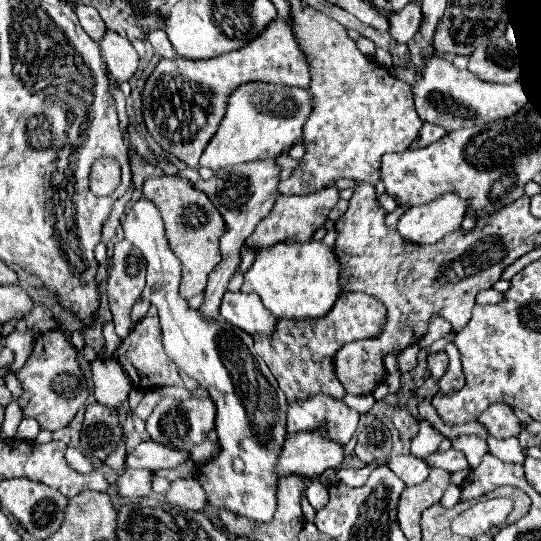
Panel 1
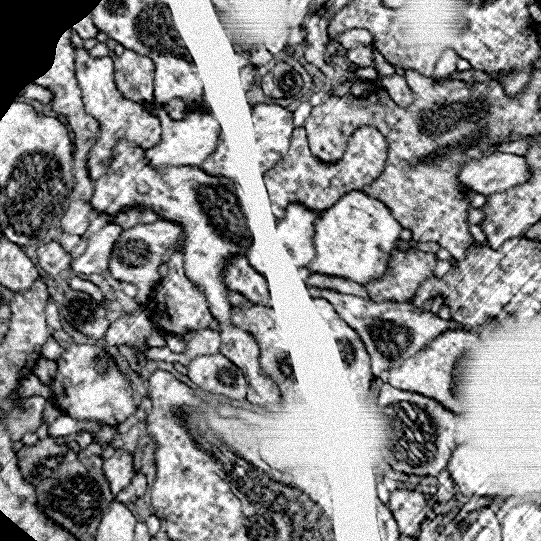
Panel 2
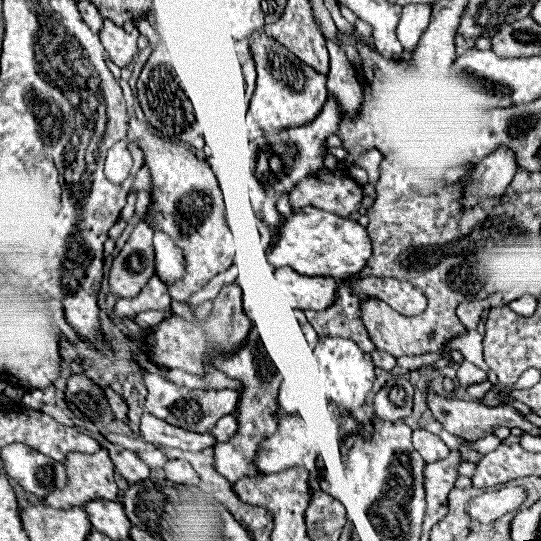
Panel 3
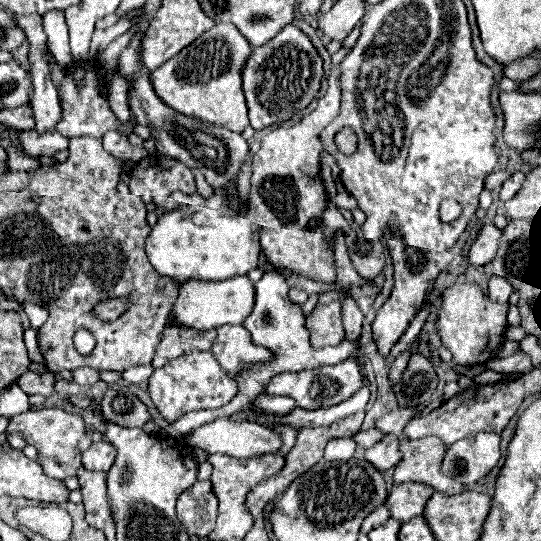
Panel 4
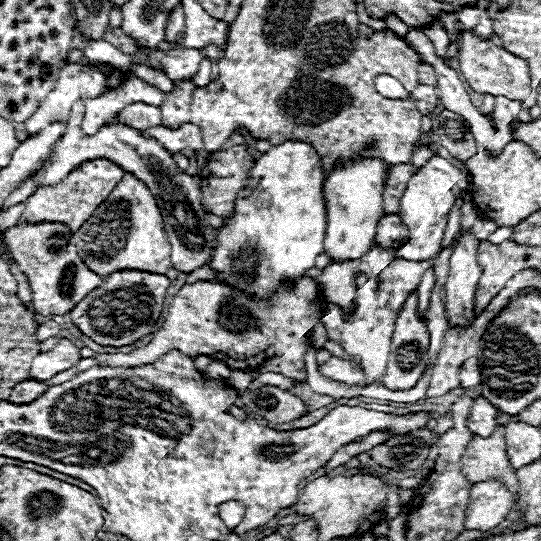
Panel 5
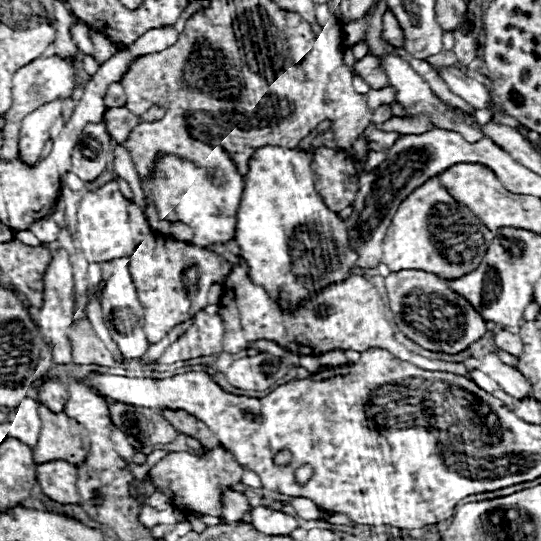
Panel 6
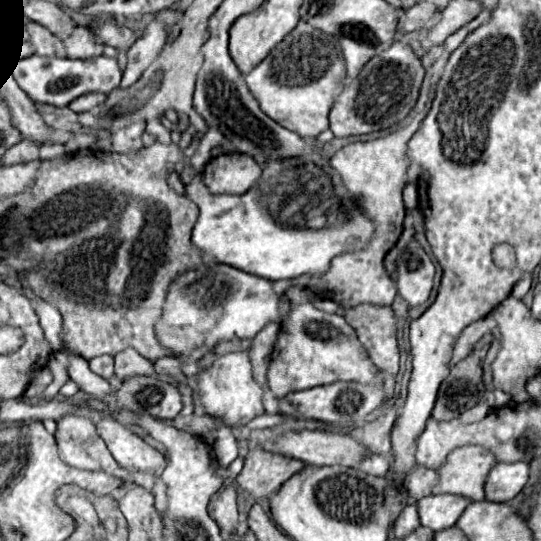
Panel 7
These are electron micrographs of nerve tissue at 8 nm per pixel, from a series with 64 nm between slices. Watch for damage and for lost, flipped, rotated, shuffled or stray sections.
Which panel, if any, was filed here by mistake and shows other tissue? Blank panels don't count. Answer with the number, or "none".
none

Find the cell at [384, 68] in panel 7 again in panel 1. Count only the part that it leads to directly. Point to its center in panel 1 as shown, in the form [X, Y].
[180, 105]

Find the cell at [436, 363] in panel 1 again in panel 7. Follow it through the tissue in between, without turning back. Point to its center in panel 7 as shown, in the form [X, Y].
[43, 380]

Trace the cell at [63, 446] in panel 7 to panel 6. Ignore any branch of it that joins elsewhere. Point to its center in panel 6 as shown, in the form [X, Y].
[41, 82]

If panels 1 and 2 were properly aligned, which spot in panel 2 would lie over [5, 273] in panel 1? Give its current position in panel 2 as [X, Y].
[145, 477]

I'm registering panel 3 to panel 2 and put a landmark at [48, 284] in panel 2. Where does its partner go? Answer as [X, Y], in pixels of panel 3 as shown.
[101, 443]

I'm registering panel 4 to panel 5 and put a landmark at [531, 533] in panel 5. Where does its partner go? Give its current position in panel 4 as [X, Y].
[500, 502]

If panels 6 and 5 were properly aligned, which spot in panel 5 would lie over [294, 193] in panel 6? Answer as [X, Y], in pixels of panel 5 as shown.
[263, 193]

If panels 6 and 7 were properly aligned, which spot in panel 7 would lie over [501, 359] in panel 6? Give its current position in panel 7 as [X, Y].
[427, 28]

